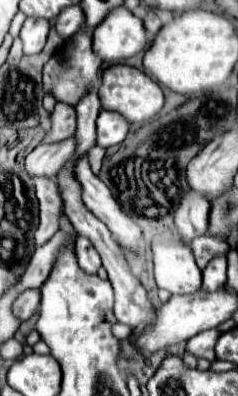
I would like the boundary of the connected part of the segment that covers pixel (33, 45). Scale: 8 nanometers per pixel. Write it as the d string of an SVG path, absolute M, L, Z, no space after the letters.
M26 18L22 30L20 30L20 40L22 40L22 48L24 54L40 54L46 38L50 32L50 22L42 20L42 18Z

